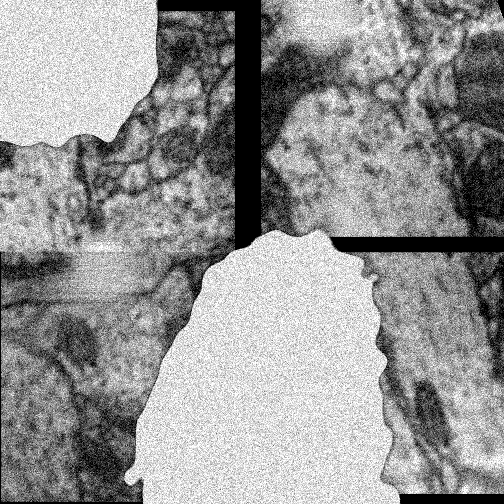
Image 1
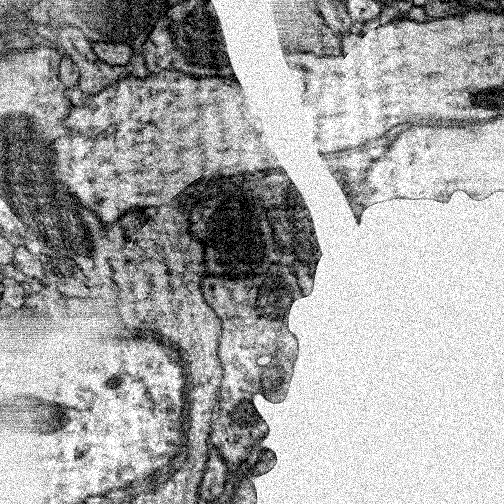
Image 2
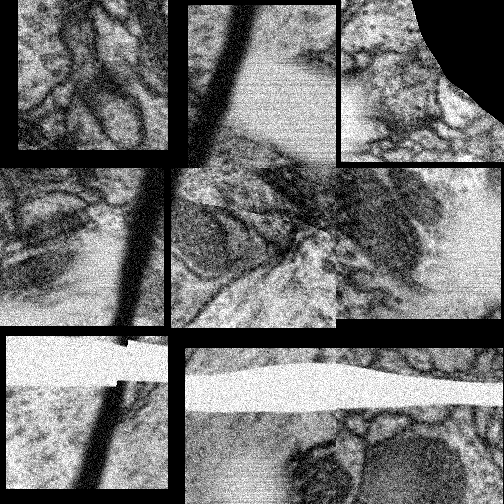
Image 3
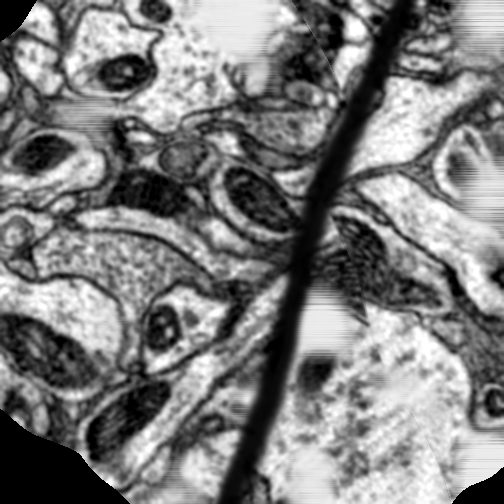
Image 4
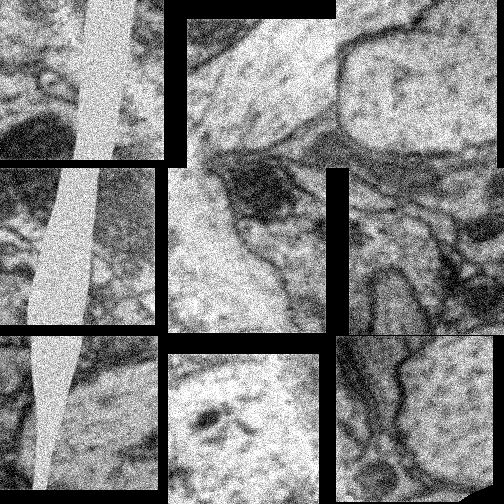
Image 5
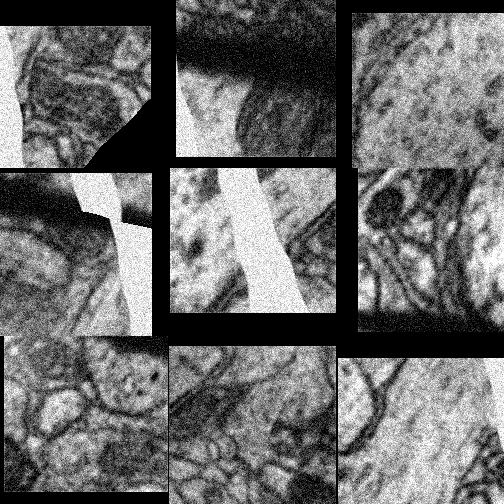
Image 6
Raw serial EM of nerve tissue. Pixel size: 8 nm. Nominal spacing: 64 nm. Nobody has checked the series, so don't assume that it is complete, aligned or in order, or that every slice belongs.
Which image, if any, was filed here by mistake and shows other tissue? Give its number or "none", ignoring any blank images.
4

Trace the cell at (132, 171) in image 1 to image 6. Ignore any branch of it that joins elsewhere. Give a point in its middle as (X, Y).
(177, 469)

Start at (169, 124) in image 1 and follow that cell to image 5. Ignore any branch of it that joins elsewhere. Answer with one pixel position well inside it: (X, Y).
(102, 271)

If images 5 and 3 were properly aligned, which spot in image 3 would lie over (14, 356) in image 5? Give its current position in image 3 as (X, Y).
(364, 39)

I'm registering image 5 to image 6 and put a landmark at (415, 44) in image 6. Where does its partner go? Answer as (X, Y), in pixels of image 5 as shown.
(489, 135)

